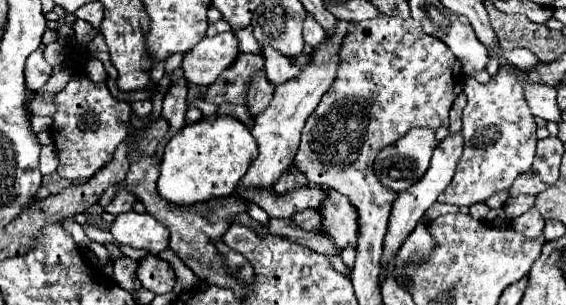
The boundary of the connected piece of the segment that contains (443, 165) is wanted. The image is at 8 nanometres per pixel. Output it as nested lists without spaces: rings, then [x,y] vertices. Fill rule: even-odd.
[[[462,131],[460,133],[450,133],[446,139],[442,139],[436,149],[434,149],[434,155],[432,155],[432,163],[424,175],[424,179],[420,179],[420,183],[412,185],[412,189],[408,191],[402,191],[398,193],[396,197],[396,203],[392,205],[392,215],[390,215],[390,221],[388,221],[388,233],[384,237],[384,255],[382,255],[382,277],[386,273],[386,265],[390,261],[392,255],[398,253],[400,245],[404,243],[404,239],[412,233],[412,229],[418,225],[420,217],[424,215],[424,211],[438,199],[438,195],[444,191],[444,187],[452,181],[452,175],[456,171],[456,165],[458,165],[458,159],[462,155],[462,149],[464,149],[464,137],[462,137]]]

